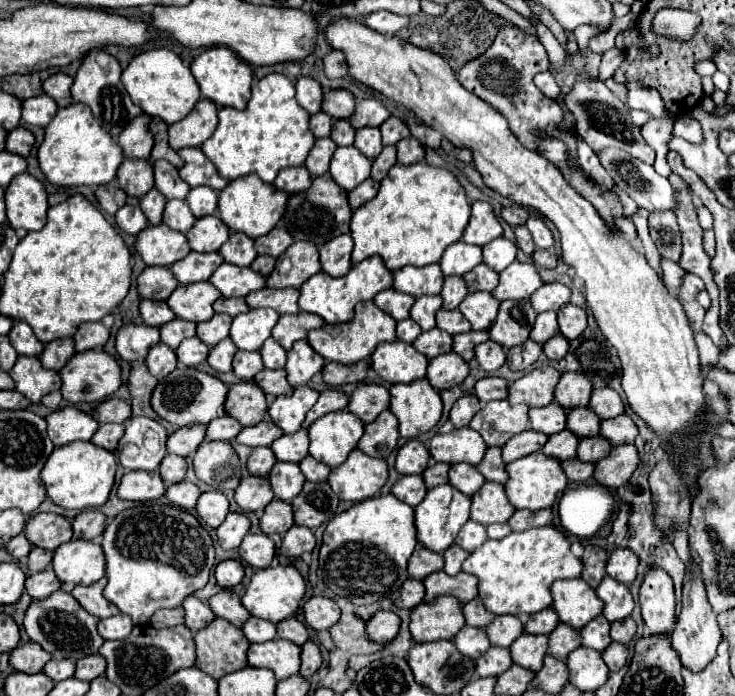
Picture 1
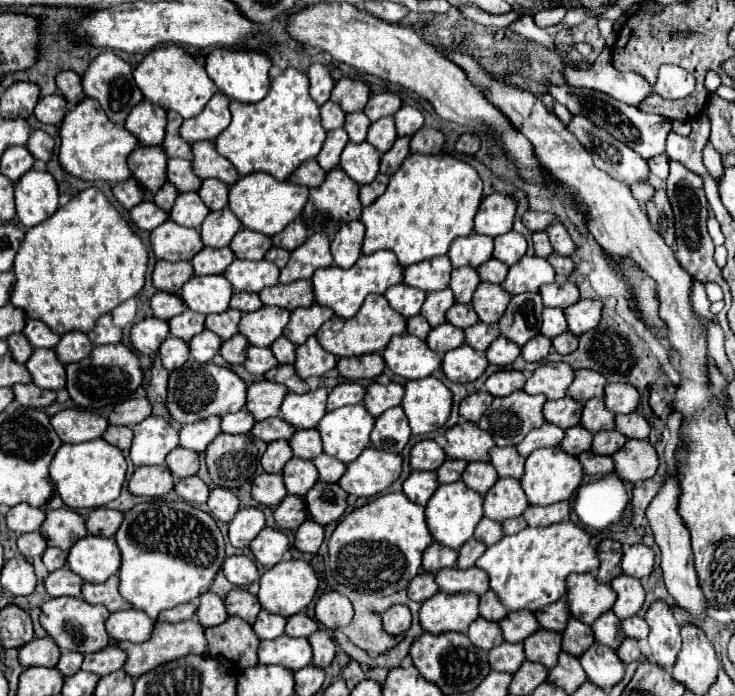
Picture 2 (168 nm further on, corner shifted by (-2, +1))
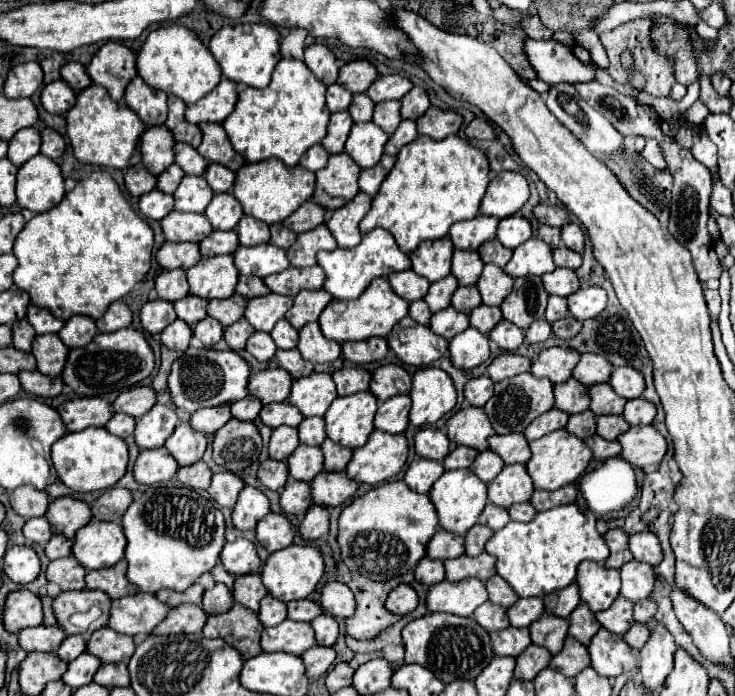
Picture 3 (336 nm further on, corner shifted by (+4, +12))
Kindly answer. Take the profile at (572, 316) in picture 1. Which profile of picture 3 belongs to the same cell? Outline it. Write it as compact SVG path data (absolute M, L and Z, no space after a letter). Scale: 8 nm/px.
M589 286L589 288L579 288L579 292L567 296L569 302L569 312L577 320L587 320L599 316L605 306L607 306L607 292L601 286Z

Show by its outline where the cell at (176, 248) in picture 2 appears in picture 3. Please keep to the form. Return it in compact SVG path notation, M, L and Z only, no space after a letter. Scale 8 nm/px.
M171 212L163 218L161 228L171 242L201 242L213 232L207 216L191 212Z

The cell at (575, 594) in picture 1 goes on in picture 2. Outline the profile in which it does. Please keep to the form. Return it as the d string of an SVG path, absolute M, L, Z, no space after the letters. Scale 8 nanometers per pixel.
M591 573L569 575L567 579L567 603L569 613L581 623L591 625L601 613L609 611L617 595L605 583L597 583Z

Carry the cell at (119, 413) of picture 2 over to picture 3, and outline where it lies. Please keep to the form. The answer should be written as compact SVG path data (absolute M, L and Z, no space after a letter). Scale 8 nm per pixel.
M135 386L135 388L117 396L117 400L113 402L113 410L123 412L123 414L131 414L133 418L139 418L139 416L147 414L155 406L155 402L157 402L157 398L155 398L153 388Z

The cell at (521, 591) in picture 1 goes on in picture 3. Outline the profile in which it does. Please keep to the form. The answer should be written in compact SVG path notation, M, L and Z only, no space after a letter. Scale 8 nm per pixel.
M573 502L547 512L539 512L531 522L509 522L497 530L485 550L497 558L497 574L521 596L547 596L575 582L577 566L583 560L605 562L609 548L597 532L597 516Z

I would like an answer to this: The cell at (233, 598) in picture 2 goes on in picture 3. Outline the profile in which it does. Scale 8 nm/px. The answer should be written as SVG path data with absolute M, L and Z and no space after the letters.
M245 574L245 576L239 576L235 580L235 586L233 586L233 598L239 602L239 604L245 604L249 610L257 612L259 610L259 600L267 594L267 588L263 586L261 582L261 576L259 574Z

